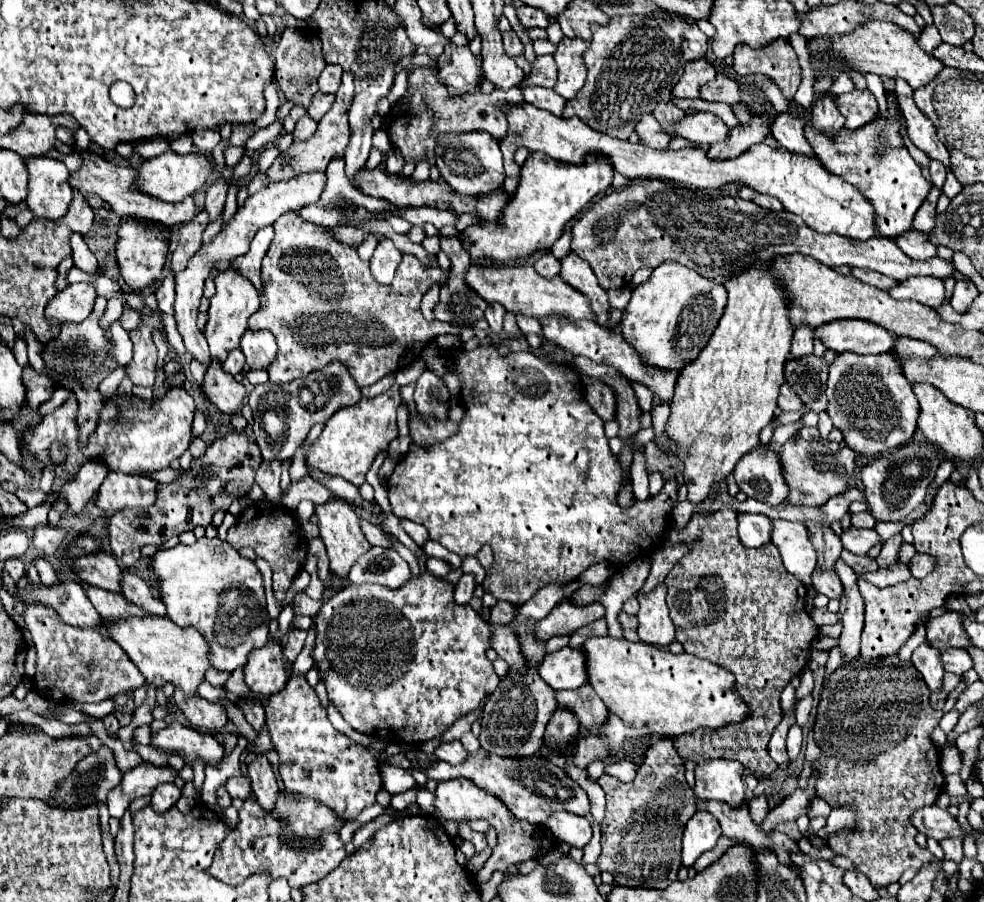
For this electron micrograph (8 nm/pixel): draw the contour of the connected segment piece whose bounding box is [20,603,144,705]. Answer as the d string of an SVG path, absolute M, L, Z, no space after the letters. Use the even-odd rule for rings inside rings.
M24 603L24 613L20 617L36 647L36 675L32 679L36 693L54 705L98 703L120 691L138 689L144 683L136 665L130 663L128 655L110 637L64 623L60 615L44 603Z

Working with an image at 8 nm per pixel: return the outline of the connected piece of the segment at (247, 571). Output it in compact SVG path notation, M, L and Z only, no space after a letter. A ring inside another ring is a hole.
M202 537L194 545L176 545L166 551L158 551L152 557L152 565L148 567L158 581L160 599L168 607L168 617L180 625L196 627L212 647L212 665L222 671L234 671L244 667L248 653L254 647L262 647L268 641L268 611L266 611L266 597L264 597L264 583L258 567L242 557L230 543L220 541L218 537L208 539Z

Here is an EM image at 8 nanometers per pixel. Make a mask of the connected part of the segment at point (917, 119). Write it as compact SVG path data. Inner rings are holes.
M896 79L896 97L900 103L900 111L906 119L906 131L908 131L908 139L920 149L924 151L930 159L940 159L946 167L950 167L950 155L946 151L946 147L938 141L936 137L936 127L934 123L922 115L922 111L916 107L914 103L914 89L904 83L904 79Z

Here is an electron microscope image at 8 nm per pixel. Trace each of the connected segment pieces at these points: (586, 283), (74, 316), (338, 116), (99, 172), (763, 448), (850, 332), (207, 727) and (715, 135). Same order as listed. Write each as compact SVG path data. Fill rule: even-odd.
M570 251L564 259L562 259L562 271L560 271L562 279L576 287L578 291L584 291L584 295L590 297L592 301L592 311L596 311L596 323L604 327L604 319L608 319L608 295L606 291L600 287L592 267L588 265L588 261L580 259L574 251Z
M72 283L46 305L44 319L50 325L64 323L64 321L80 323L90 315L94 299L96 299L96 291L92 285Z
M350 71L342 73L342 83L340 89L336 91L336 101L332 105L332 109L318 121L318 129L316 133L308 139L308 141L294 141L286 151L282 151L278 155L278 159L272 163L272 167L266 171L268 181L276 183L276 181L284 181L284 179L292 179L304 171L322 171L326 169L326 165L332 161L332 157L342 155L344 147L348 145L348 137L350 137L350 129L348 129L348 109L350 109L350 101L354 95L354 75Z
M92 151L84 153L84 161L82 161L80 169L76 173L70 173L70 179L72 179L74 189L80 189L84 195L86 193L100 195L120 217L136 215L136 217L142 217L142 219L158 221L158 223L162 223L166 227L174 227L176 223L190 221L200 209L198 203L194 201L194 197L188 197L186 201L180 201L180 203L168 203L168 201L162 201L162 199L154 199L152 195L138 189L138 185L136 185L136 181L138 181L136 169L114 165L114 163L102 159L98 153L92 153Z
M796 423L776 427L774 429L774 437L772 437L772 441L768 445L758 445L752 451L748 451L748 455L744 455L744 459L740 459L740 463L734 469L734 477L736 477L738 487L748 497L758 499L758 501L762 501L766 505L772 505L772 507L784 503L784 499L788 497L788 485L786 485L786 479L784 479L784 471L782 471L782 465L780 465L778 451L796 433L798 433L798 425Z
M844 319L836 323L826 323L816 329L816 337L822 339L826 349L836 353L852 351L858 355L886 353L896 343L896 333L868 321Z
M178 687L174 689L174 701L194 729L216 733L228 723L226 709L220 703L212 703L202 697L184 695L184 691L180 691Z
M690 113L680 123L676 123L676 133L688 141L710 147L728 139L728 125L714 113Z

